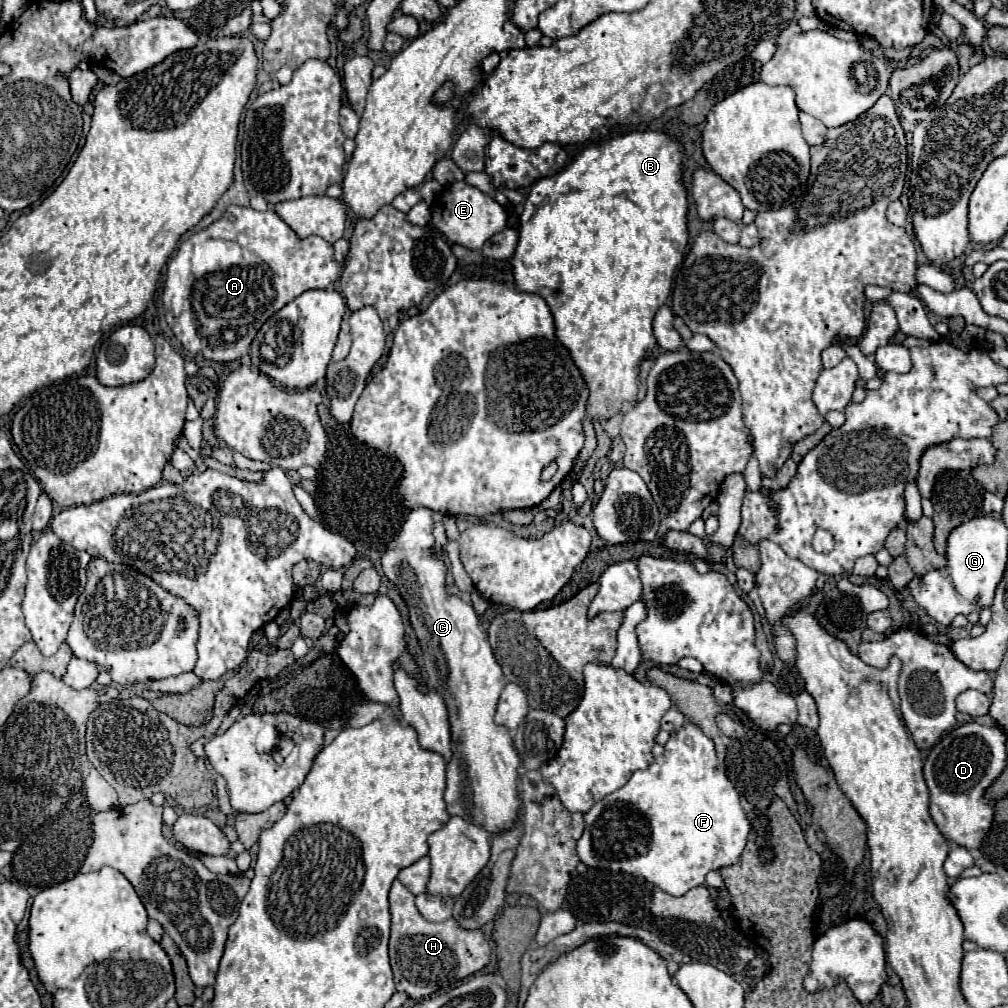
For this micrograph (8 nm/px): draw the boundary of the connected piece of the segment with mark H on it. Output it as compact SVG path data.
M396 879L390 889L390 965L394 971L396 991L406 993L410 999L420 1001L434 993L454 989L462 979L484 969L490 961L492 949L484 939L482 929L464 929L454 917L432 923L420 915L414 905L414 895Z

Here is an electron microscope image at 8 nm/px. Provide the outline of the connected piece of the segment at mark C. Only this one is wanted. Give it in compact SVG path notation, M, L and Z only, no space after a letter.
M418 507L410 511L400 535L388 545L382 557L382 569L396 583L410 609L410 621L422 647L420 665L426 669L426 679L448 705L454 755L446 771L446 809L450 815L466 817L490 833L510 829L518 819L522 803L516 771L520 757L512 745L510 731L494 725L496 703L506 679L472 605L444 591L446 567L444 561L434 557L430 509Z

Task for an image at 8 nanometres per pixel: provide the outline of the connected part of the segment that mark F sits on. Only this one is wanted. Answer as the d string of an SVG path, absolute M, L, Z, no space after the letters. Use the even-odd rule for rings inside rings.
M690 721L670 733L664 753L654 757L648 769L632 773L624 787L594 803L592 809L584 813L584 821L586 827L578 841L578 857L582 863L644 877L674 897L686 895L690 889L702 885L708 871L738 863L750 835L750 821L736 789L728 785L726 775L718 775L714 743Z

